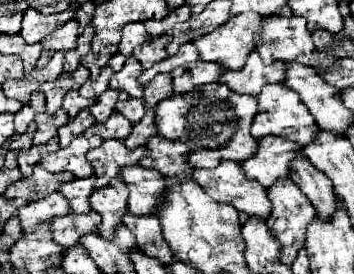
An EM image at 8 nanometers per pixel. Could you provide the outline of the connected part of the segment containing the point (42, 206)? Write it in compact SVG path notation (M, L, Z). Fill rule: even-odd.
M52 192L42 200L36 200L18 208L16 212L22 224L22 232L34 230L38 222L48 222L54 216L66 216L66 214L70 214L70 206L60 192Z

